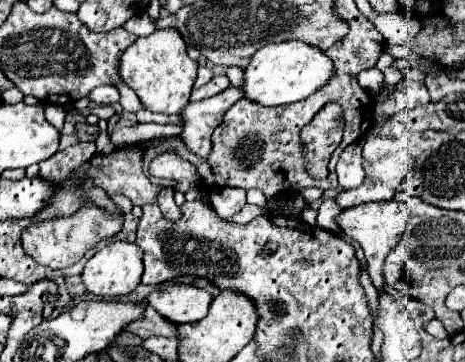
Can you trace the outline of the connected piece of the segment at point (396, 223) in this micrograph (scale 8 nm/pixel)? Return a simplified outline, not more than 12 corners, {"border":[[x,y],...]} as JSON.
{"border":[[399,201],[341,211],[341,231],[367,257],[377,291],[385,257],[401,241],[409,207]]}

